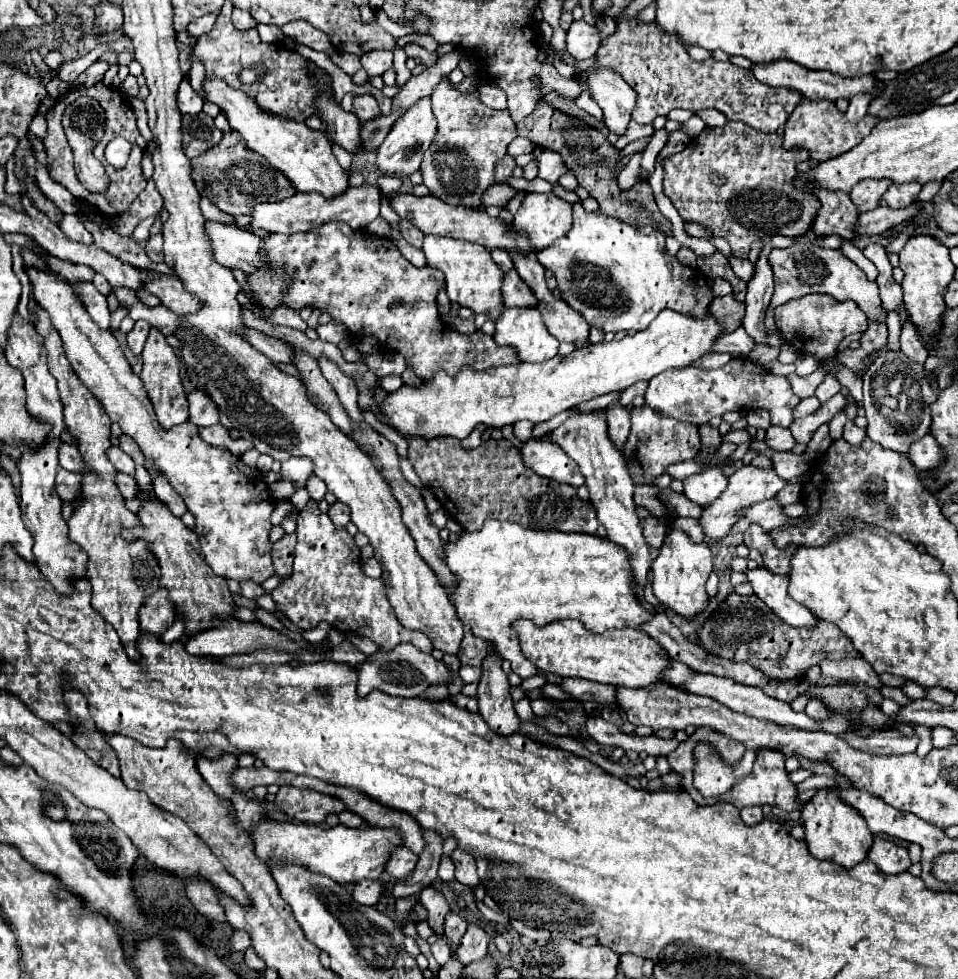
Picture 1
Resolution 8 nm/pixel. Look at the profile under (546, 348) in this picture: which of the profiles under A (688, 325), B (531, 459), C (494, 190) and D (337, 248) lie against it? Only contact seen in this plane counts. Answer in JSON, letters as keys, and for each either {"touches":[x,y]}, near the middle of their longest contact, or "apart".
{"A":{"touches":[539,361]},"B":"apart","C":"apart","D":{"touches":[507,345]}}

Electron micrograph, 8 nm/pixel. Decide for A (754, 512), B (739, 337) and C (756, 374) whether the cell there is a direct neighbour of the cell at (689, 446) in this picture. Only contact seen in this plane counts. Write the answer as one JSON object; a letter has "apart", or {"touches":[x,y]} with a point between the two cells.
{"A":"apart","B":"apart","C":{"touches":[670,418]}}

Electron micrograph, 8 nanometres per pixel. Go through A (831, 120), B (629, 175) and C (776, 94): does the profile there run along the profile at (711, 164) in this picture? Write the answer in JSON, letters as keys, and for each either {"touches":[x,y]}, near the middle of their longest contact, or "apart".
{"A":{"touches":[795,147]},"B":"apart","C":{"touches":[751,126]}}

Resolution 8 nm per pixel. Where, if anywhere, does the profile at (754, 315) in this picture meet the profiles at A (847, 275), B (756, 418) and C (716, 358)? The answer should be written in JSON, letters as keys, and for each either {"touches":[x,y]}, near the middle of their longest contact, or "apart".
{"A":{"touches":[771,270]},"B":"apart","C":"apart"}

